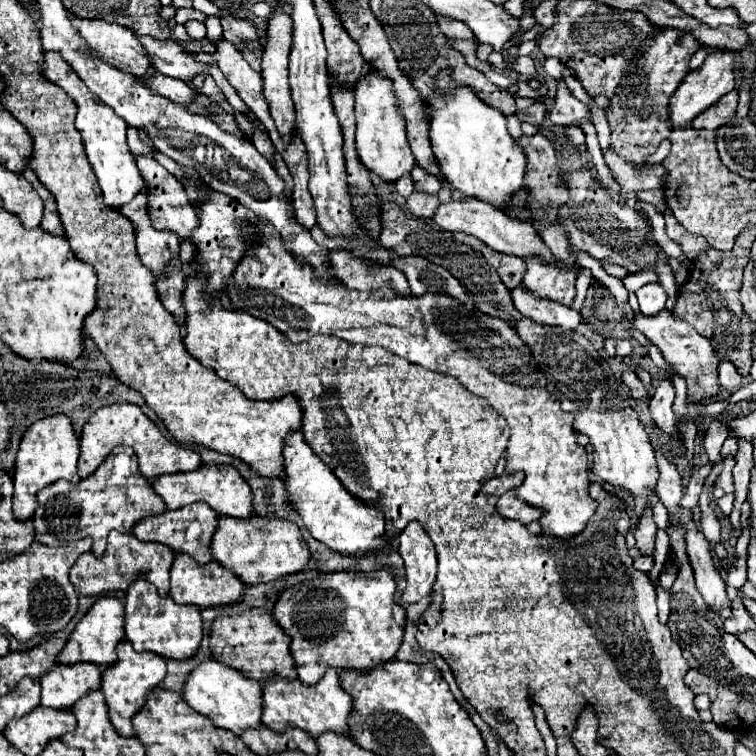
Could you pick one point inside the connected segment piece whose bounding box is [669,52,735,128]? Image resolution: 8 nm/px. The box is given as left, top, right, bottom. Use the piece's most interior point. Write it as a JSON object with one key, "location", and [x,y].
{"location":[701,88]}

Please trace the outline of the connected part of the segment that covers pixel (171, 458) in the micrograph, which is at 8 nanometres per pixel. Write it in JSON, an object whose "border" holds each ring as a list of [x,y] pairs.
{"border":[[[127,402],[109,404],[109,406],[99,408],[99,412],[95,412],[83,426],[79,442],[81,442],[79,444],[81,456],[79,456],[77,472],[81,478],[93,474],[115,446],[131,446],[135,450],[135,454],[139,458],[139,472],[147,480],[167,474],[167,472],[169,474],[171,472],[189,472],[189,470],[195,470],[201,466],[201,458],[197,452],[167,440],[163,436],[163,432],[157,428],[157,424],[153,420],[149,420],[137,404],[127,404]]]}

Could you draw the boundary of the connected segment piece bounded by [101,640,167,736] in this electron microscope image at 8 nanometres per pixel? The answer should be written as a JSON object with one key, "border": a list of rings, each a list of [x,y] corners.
{"border":[[[129,640],[119,642],[117,656],[119,656],[119,660],[115,660],[115,664],[111,664],[111,668],[103,668],[103,672],[101,672],[101,692],[109,706],[109,718],[111,718],[111,724],[115,726],[115,730],[121,736],[135,736],[131,718],[143,706],[147,692],[153,690],[155,686],[159,686],[161,680],[165,678],[165,672],[167,672],[165,658],[155,656],[155,652],[135,652],[131,648]]]}

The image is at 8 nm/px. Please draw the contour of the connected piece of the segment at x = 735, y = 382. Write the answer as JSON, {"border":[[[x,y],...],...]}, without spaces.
{"border":[[[723,360],[719,364],[719,384],[725,388],[725,390],[731,390],[731,388],[737,388],[741,384],[741,376],[739,372],[735,370],[735,366],[727,360]]]}

